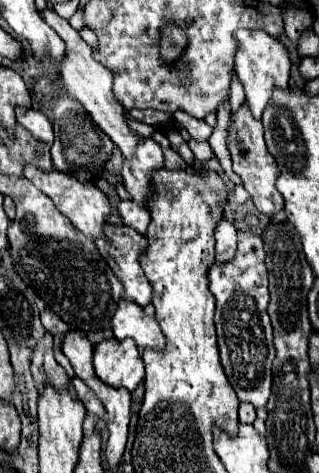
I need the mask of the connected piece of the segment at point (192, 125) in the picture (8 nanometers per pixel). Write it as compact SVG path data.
M173 112L173 118L187 128L187 132L191 134L193 140L207 140L211 136L211 126L205 120L195 120L193 116L187 116L187 112Z

